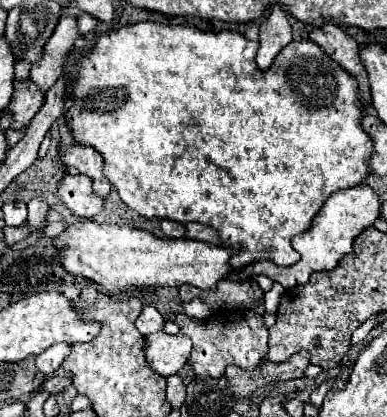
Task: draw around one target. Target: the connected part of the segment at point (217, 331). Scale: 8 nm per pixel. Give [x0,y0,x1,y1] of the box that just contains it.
[168,304,268,380]

